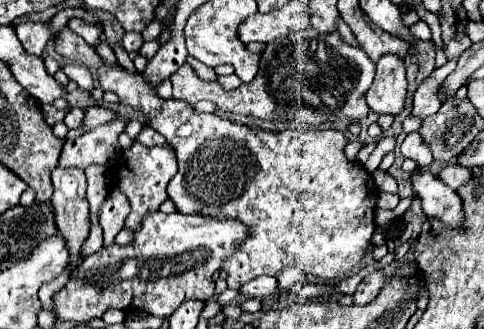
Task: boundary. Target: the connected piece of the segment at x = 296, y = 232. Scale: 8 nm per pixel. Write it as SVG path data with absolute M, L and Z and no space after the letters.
M62 29L56 35L56 51L74 63L94 69L98 75L96 81L102 89L114 91L120 97L120 103L140 111L146 117L146 123L166 137L178 155L178 173L168 185L168 197L176 203L180 213L196 211L216 217L238 217L250 227L252 235L238 247L238 253L234 253L234 257L222 265L222 269L228 271L228 287L238 289L260 275L278 275L290 265L300 267L308 275L336 279L346 277L360 263L376 231L374 209L378 191L370 173L358 161L346 159L344 147L348 145L348 139L340 131L288 129L272 133L232 123L214 113L196 113L186 101L158 97L154 85L146 81L142 71L128 71L118 63L110 67L94 47L90 47L70 29Z

